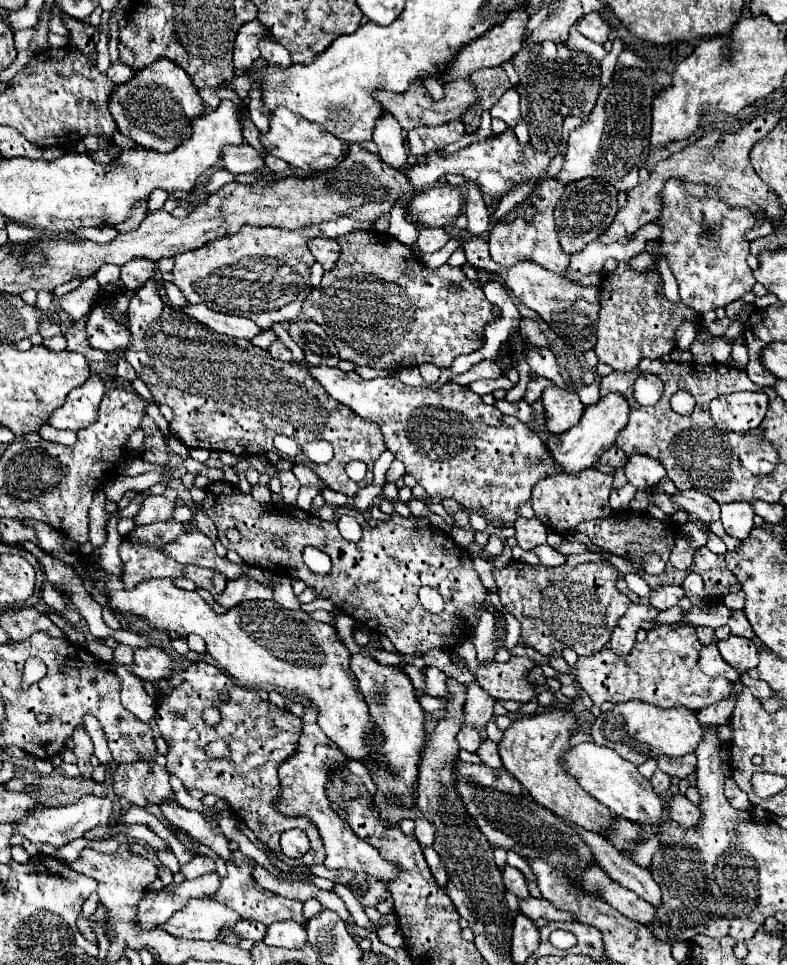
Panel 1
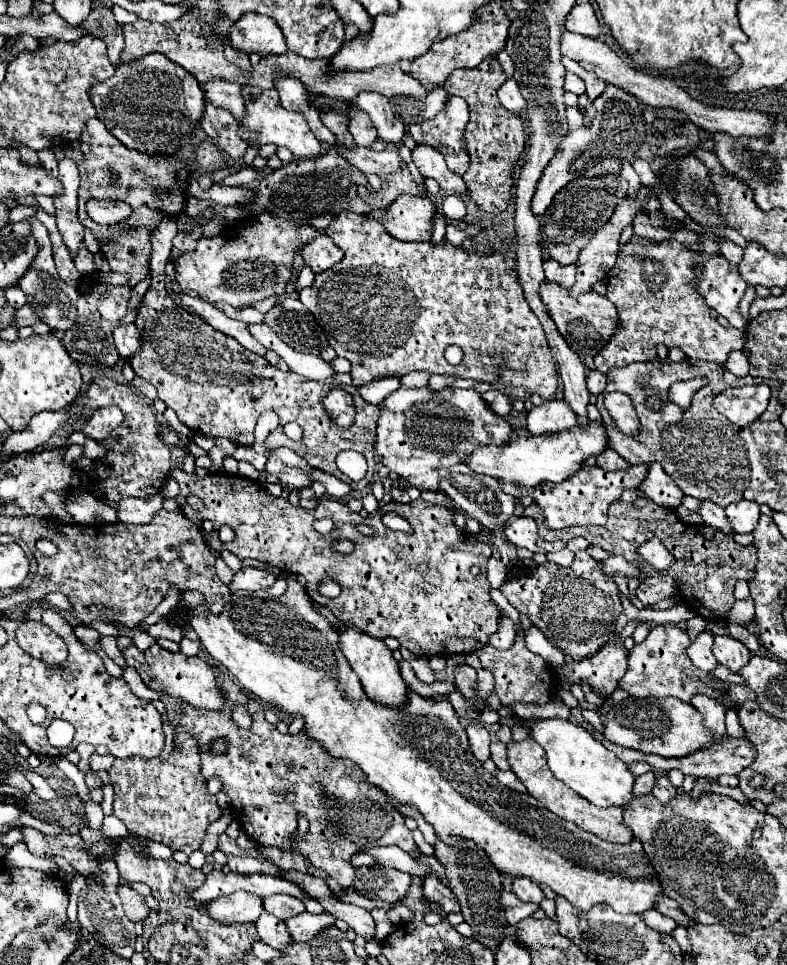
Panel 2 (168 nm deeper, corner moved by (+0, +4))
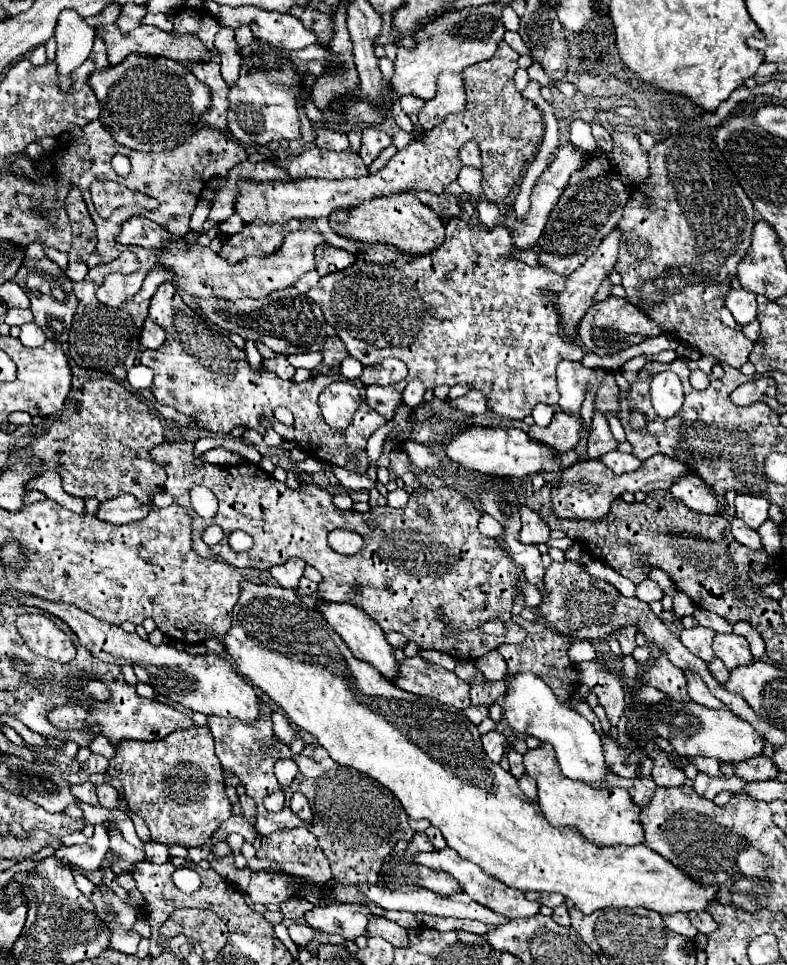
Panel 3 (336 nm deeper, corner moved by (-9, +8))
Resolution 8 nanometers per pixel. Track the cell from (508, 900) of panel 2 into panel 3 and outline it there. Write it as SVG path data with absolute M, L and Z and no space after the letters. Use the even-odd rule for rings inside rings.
M446 847L446 849L442 849L442 851L432 851L432 853L414 855L414 859L416 859L416 863L426 865L426 867L432 867L432 869L436 869L436 871L448 871L476 903L480 903L480 905L484 905L484 907L488 907L488 909L492 909L492 911L496 911L496 913L502 913L502 915L506 915L506 917L510 917L510 919L516 919L516 917L532 917L532 915L536 915L538 909L540 909L540 905L538 905L536 901L528 901L522 891L512 889L512 887L506 887L504 883L500 883L500 881L496 881L494 877L486 875L486 873L484 873L480 867L476 867L474 863L460 859L460 855L456 855L456 851L452 851L450 847Z

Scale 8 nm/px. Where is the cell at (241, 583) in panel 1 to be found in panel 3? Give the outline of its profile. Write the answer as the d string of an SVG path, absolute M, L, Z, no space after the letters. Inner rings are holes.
M288 559L284 565L276 565L270 569L270 575L282 585L282 587L288 587L288 589L294 589L304 573L304 567L306 563L302 559Z

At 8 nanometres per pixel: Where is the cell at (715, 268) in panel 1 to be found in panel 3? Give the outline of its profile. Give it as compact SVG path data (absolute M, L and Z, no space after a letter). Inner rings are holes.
M730 289L726 297L726 307L734 315L738 325L748 325L756 319L756 295L746 289Z

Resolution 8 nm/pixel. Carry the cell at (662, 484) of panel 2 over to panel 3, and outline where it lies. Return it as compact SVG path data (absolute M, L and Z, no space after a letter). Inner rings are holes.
M684 475L682 479L678 479L672 487L670 493L674 497L678 497L684 505L688 505L690 509L698 511L698 513L708 513L708 515L722 515L726 513L728 501L726 497L718 497L714 495L712 487L708 487L698 475Z

